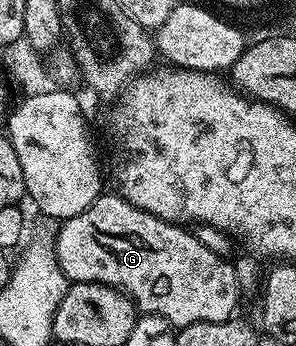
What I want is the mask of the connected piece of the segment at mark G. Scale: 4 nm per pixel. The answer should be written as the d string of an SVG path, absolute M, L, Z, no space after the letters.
M101 193L79 216L71 216L60 223L61 231L55 239L59 268L70 283L101 282L114 286L129 295L141 314L158 314L174 326L182 328L205 322L229 322L237 310L239 287L234 263L220 258L215 252L201 244L192 229L175 222L165 222L151 212L143 212L121 197L120 193Z

